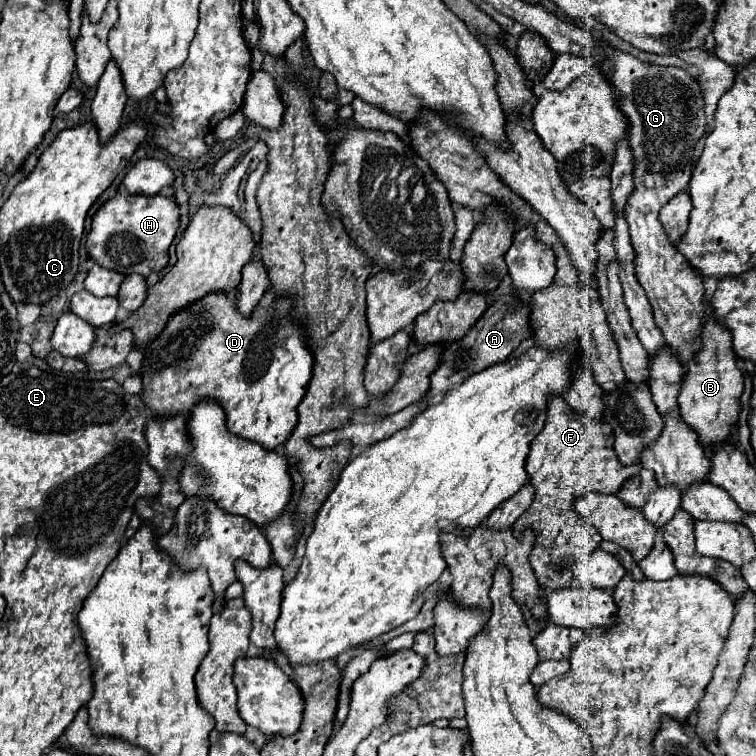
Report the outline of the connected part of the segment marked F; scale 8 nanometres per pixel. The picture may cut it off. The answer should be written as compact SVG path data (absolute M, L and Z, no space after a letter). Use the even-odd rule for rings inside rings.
M547 397L547 421L543 431L533 439L527 455L527 473L535 489L531 507L515 521L513 529L523 533L527 527L535 531L535 545L531 549L531 569L537 581L549 589L571 587L575 563L591 553L579 549L579 535L583 531L581 517L575 513L575 499L589 491L617 493L617 489L643 467L641 463L623 465L613 451L611 425L605 421L589 421L567 405L555 405L555 397Z

